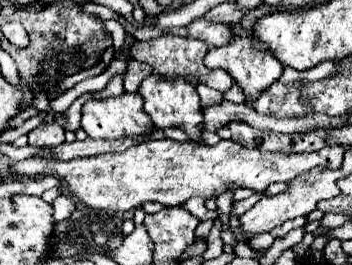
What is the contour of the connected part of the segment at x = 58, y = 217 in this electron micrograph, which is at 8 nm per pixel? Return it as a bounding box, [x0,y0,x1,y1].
[53,195,77,221]

